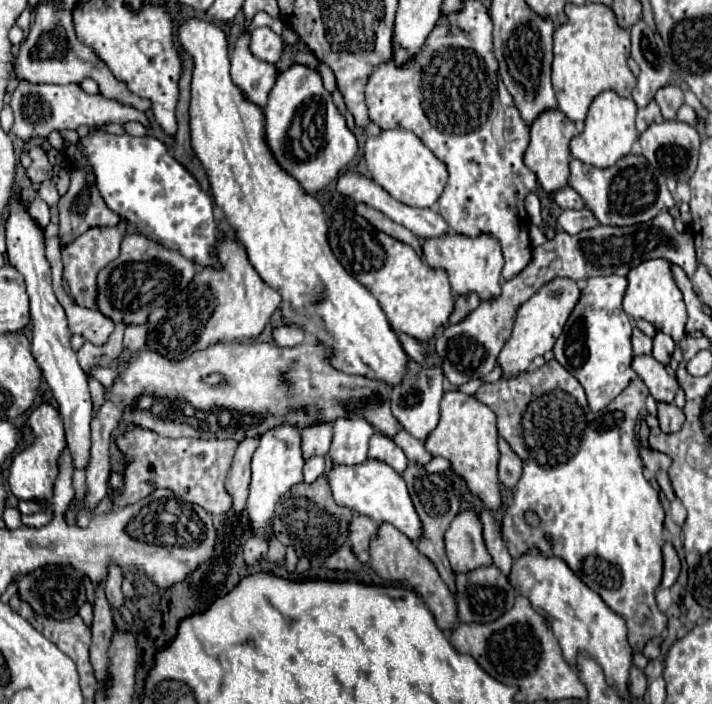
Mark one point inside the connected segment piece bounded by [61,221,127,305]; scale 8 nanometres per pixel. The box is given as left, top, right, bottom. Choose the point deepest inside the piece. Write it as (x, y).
(88, 253)

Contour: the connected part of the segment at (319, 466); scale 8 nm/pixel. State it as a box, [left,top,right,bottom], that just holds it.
[303,457,325,483]

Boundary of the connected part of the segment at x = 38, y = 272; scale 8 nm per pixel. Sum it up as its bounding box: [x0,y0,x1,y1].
[5,199,93,469]

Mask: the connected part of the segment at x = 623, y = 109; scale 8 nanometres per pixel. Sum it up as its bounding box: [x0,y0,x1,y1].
[571,91,639,169]

